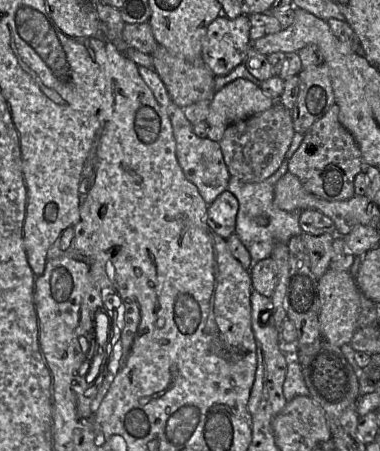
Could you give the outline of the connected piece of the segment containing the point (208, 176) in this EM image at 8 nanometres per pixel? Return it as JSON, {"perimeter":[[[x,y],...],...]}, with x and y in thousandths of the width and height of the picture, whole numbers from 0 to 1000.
{"perimeter":[[[361,146],[361,151],[376,180],[397,197],[408,220],[445,257],[463,313],[463,350],[487,392],[518,415],[537,446],[555,455],[582,428],[597,421],[608,390],[592,364],[576,315],[526,306],[513,297],[508,277],[487,259],[482,239],[466,235],[450,222],[432,184],[405,153],[374,146]]]}

